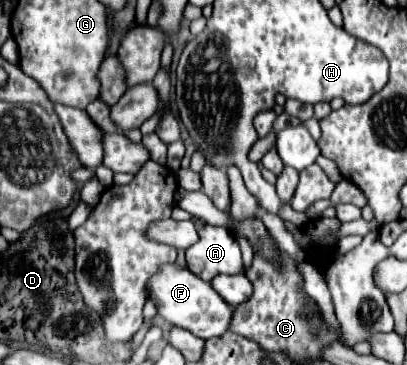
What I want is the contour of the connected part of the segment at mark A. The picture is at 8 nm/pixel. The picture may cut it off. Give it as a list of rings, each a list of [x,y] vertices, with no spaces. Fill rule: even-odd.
[[[199,226],[199,240],[187,248],[187,268],[209,282],[217,274],[243,272],[241,250],[233,234],[221,226]]]

